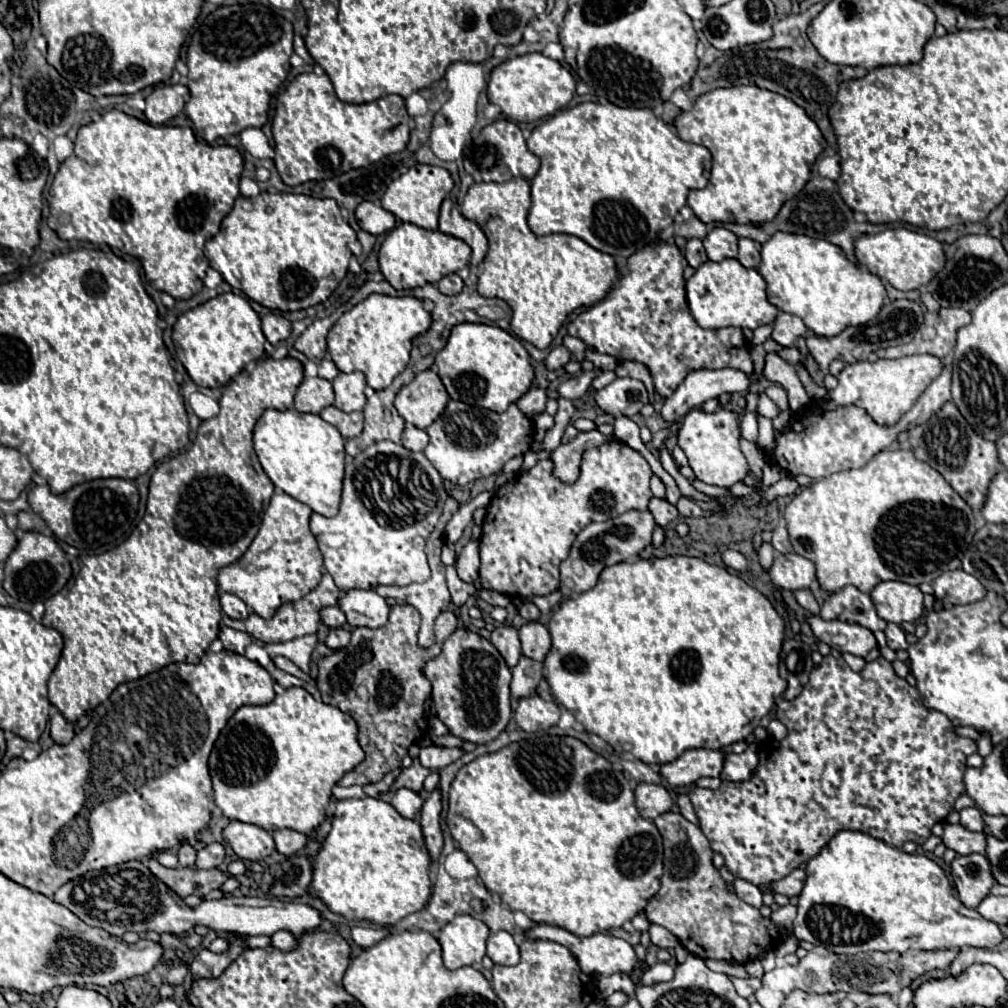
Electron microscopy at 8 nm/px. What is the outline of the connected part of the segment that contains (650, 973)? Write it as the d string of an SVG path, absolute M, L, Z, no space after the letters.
M658 962L651 965L647 971L643 973L642 983L644 985L652 985L658 982L670 981L674 977L674 968L666 962Z

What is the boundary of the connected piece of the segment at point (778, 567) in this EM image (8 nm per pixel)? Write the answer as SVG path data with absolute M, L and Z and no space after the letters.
M775 552L775 562L769 572L775 586L783 590L809 588L815 580L815 564L799 554L779 554Z

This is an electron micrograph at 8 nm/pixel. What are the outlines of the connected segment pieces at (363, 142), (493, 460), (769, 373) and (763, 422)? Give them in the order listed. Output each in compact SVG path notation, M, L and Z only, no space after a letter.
M299 74L283 94L277 96L275 116L273 116L273 138L275 138L275 166L281 180L287 186L299 186L309 180L335 178L349 168L361 168L377 162L389 154L403 152L411 134L411 116L407 114L405 100L401 96L383 96L367 104L347 104L335 96L333 84L327 74L315 76Z
M449 400L445 412L427 428L431 440L425 456L445 480L463 486L477 478L499 474L507 460L525 454L533 442L531 428L531 420L525 418L515 404L511 404L503 414L497 414L485 408L469 406L461 400Z
M769 352L765 356L765 368L761 372L763 380L769 382L777 382L785 388L787 396L789 396L789 408L793 412L799 412L801 408L805 408L809 404L809 396L805 394L799 376L795 372L795 366L789 364L787 360L783 360L777 352Z
M758 417L759 435L757 445L761 450L772 450L775 445L774 429L770 419Z

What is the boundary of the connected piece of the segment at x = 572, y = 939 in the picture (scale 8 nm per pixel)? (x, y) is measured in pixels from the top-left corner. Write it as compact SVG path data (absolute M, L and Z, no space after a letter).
M533 924L527 932L523 932L523 936L531 938L531 940L549 940L549 942L557 942L561 946L567 946L579 958L579 966L583 966L583 972L591 974L591 976L609 976L611 972L629 974L631 968L635 966L633 946L627 944L625 940L619 940L615 936L609 936L609 934L593 934L593 936L581 938L581 936L575 936L569 930L563 930L563 928L557 928L557 926Z

